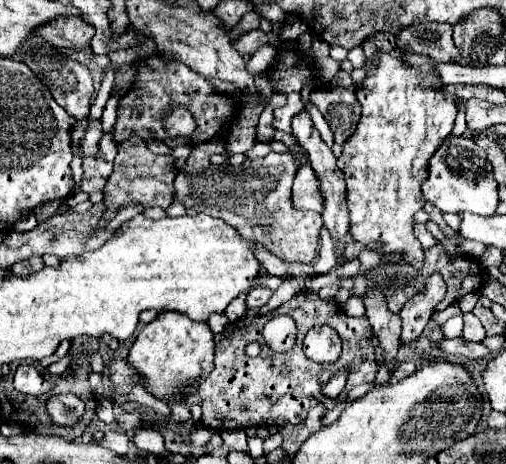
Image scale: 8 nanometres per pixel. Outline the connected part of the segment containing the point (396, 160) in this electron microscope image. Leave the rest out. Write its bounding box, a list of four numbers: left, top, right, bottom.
[337,46,457,270]

